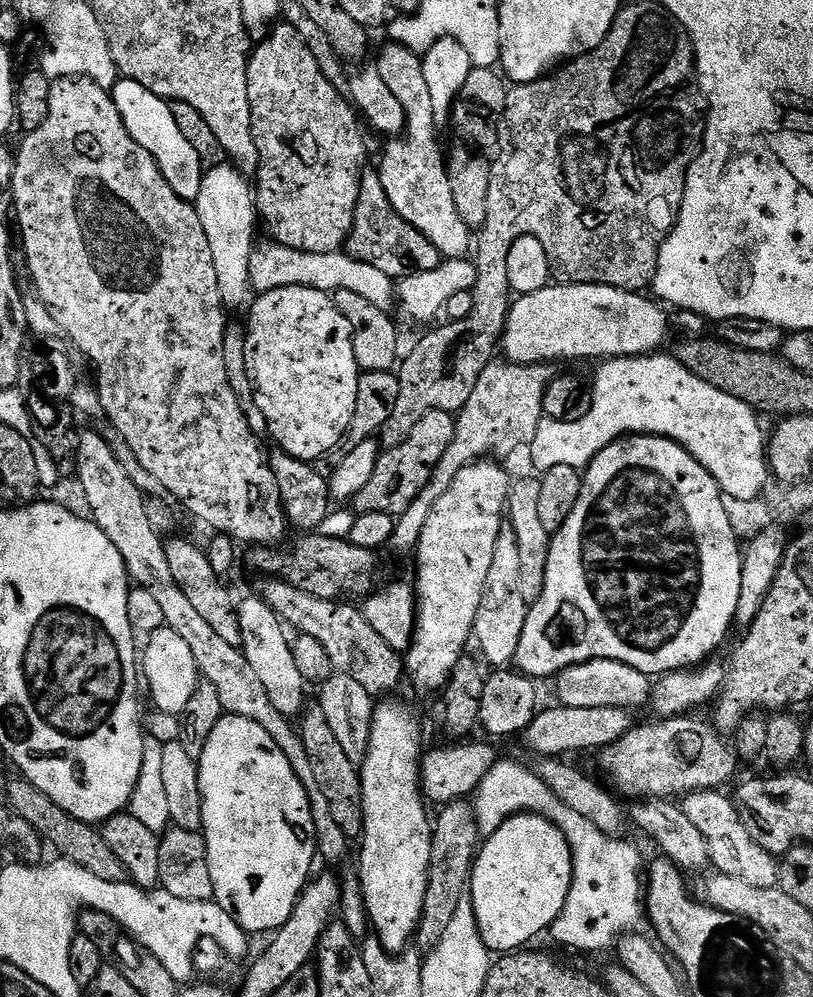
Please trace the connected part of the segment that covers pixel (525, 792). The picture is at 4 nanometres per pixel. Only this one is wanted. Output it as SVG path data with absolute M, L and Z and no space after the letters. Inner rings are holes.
M499 759L490 770L490 774L482 778L479 788L476 789L474 807L480 835L484 838L492 836L494 830L501 828L510 817L518 816L525 810L538 810L539 815L545 816L552 824L558 826L558 830L564 832L564 837L572 850L572 884L558 921L562 945L582 952L598 952L610 945L613 947L621 936L637 929L634 927L644 916L644 882L642 879L644 865L642 866L642 856L639 850L630 841L624 840L625 838L613 838L606 835L602 829L594 826L590 818L578 814L578 810L574 810L566 801L560 800L558 794L543 781L539 771L532 769L531 772L526 765L519 764L516 760Z

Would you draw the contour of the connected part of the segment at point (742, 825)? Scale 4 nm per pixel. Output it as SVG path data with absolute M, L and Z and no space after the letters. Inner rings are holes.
M720 790L690 792L683 797L682 807L686 818L698 826L702 838L711 851L711 863L719 871L742 878L750 886L774 888L780 882L780 865L777 857L770 855L766 849L752 837L752 829L746 823L741 809L737 808L731 795L723 796ZM741 816L741 817L740 817Z

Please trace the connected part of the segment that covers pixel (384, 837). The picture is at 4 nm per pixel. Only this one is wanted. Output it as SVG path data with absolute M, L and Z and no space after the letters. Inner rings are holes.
M388 698L375 705L372 714L370 746L368 747L368 753L364 759L364 763L359 765L362 802L364 803L364 831L362 839L358 844L360 845L360 869L358 869L358 875L360 877L360 885L364 887L364 897L366 898L366 906L368 907L368 923L371 931L374 933L375 939L379 940L380 945L386 951L393 954L400 954L413 943L416 930L420 926L420 919L424 914L426 890L428 889L428 871L430 870L430 864L432 862L433 821L430 819L430 812L428 816L429 805L426 803L426 797L422 791L422 757L426 751L426 745L424 745L424 736L420 733L420 720L412 713L410 705L395 704L392 700L394 699Z

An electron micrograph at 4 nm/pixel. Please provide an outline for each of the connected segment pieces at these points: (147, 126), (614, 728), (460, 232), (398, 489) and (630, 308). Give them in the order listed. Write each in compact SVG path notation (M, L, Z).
M123 78L117 81L111 93L112 101L118 106L118 114L122 114L122 122L130 138L155 158L160 172L174 190L174 194L178 194L178 198L195 202L202 190L206 166L198 158L198 150L194 150L194 146L186 142L182 130L178 130L178 122L174 122L169 101L155 96L153 92L146 90L146 86Z
M555 706L537 711L533 721L522 733L522 740L528 743L532 752L537 752L540 758L564 758L567 752L580 752L583 748L602 750L618 738L622 738L634 727L633 713L626 708L614 706Z
M405 94L400 101L406 117L406 135L387 141L384 157L378 165L382 186L398 214L402 214L414 230L430 238L441 257L449 260L467 257L473 247L474 236L466 222L462 222L458 206L454 204L452 177L445 153L444 156L440 153L440 140L436 137L438 125L434 118L434 106L430 106L430 94L422 94L419 98L409 98Z
M434 410L410 430L406 442L397 448L387 449L377 462L373 478L366 484L354 499L354 504L360 507L361 513L387 512L393 517L403 515L404 511L422 493L423 487L430 482L435 467L446 453L446 448L454 440L457 417L450 412Z
M556 282L534 294L513 299L508 319L504 322L503 355L515 364L551 365L554 360L607 362L613 358L633 358L632 356L644 356L647 352L656 352L668 340L668 316L655 299L647 300L646 297L639 292L618 290L605 284Z

